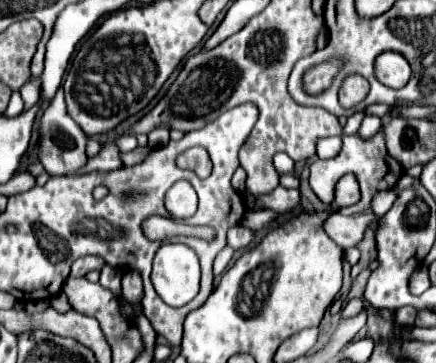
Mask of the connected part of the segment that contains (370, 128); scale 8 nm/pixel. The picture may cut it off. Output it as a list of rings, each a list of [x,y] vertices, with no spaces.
[[[366,116],[366,118],[362,120],[362,126],[360,126],[360,130],[358,130],[358,136],[360,136],[362,140],[370,140],[370,138],[378,132],[380,126],[382,126],[382,122],[380,122],[378,116]]]

